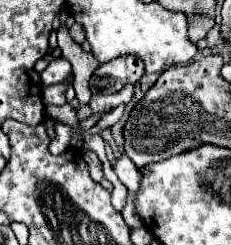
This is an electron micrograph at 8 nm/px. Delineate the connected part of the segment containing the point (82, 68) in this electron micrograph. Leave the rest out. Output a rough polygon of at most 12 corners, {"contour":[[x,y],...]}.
{"contour":[[58,28],[58,48],[72,64],[74,90],[84,106],[90,100],[90,78],[100,62]]}

